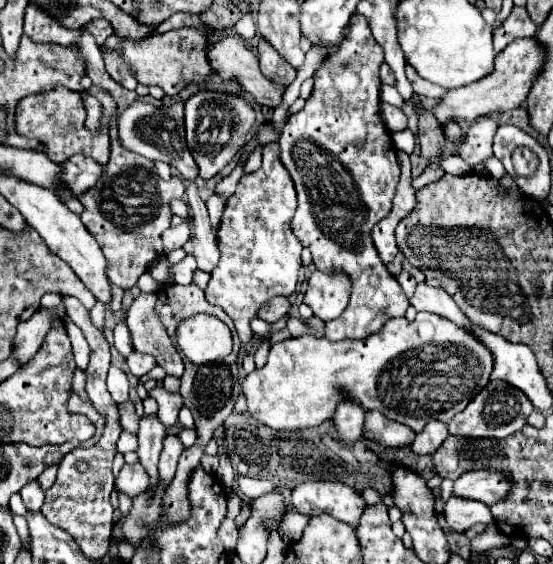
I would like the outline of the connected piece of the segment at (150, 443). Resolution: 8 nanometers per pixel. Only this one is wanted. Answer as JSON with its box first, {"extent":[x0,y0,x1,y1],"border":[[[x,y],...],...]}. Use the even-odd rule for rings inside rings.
{"extent":[138,415,166,487],"border":[[[146,415],[140,419],[140,431],[138,431],[138,457],[144,469],[148,469],[150,475],[150,487],[158,479],[158,455],[162,451],[162,439],[166,437],[166,427],[160,425],[158,415]]]}

